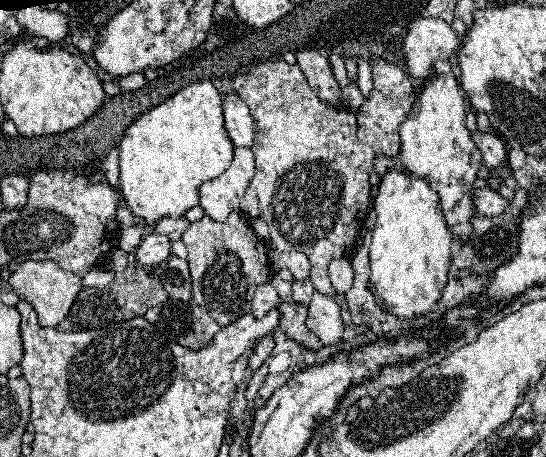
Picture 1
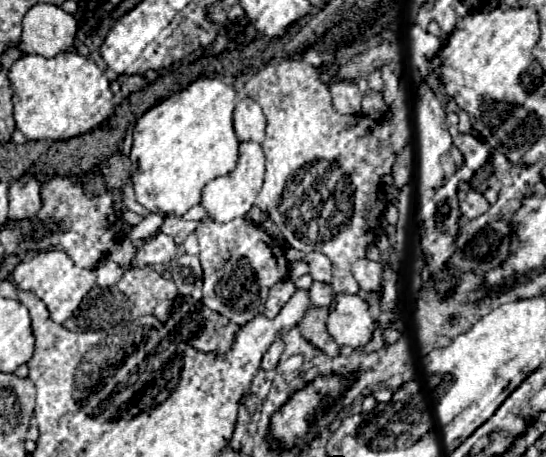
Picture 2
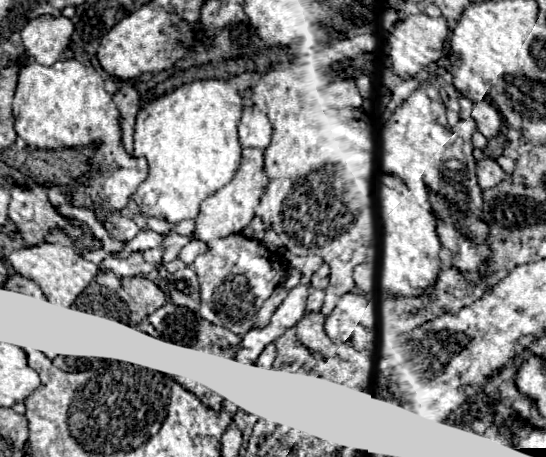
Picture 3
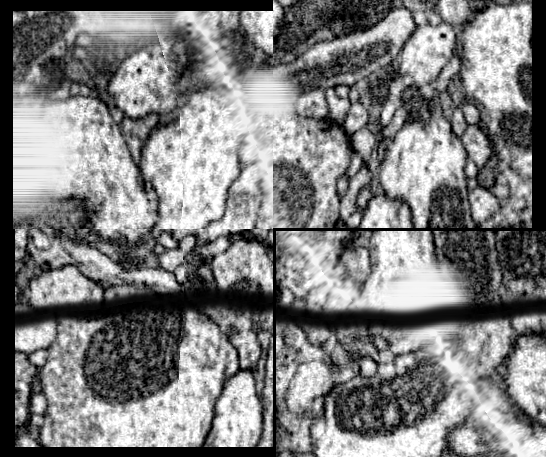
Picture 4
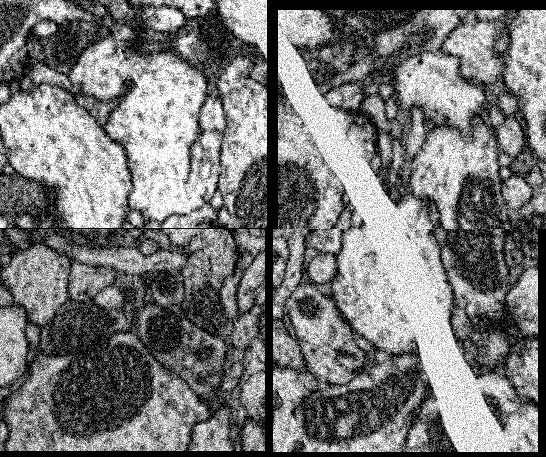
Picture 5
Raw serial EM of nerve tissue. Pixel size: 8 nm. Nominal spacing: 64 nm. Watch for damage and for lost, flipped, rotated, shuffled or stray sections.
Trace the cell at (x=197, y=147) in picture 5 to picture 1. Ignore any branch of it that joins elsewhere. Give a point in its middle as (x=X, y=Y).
(x=218, y=198)

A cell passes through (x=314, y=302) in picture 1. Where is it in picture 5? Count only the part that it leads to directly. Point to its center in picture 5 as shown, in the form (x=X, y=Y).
(x=331, y=355)

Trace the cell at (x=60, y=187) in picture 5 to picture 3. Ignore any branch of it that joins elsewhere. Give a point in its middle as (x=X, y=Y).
(x=62, y=106)

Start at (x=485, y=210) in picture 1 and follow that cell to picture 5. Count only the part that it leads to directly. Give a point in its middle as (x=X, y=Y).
(x=517, y=194)

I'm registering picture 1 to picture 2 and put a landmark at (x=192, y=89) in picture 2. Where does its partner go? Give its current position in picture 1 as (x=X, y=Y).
(x=182, y=90)

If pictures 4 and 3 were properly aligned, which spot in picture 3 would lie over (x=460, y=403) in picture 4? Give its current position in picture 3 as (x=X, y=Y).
(x=445, y=384)

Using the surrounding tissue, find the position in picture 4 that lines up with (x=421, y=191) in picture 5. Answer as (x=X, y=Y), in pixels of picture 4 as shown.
(x=391, y=203)

